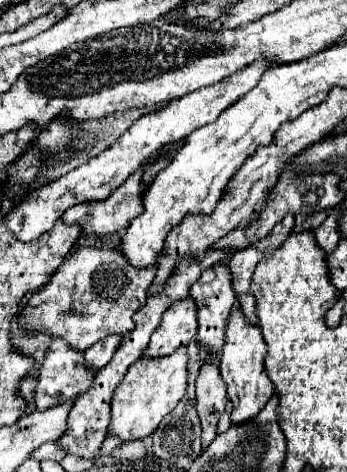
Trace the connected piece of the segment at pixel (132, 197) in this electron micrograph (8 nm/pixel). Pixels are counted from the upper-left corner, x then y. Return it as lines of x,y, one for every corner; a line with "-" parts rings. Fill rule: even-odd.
138,169
138,173
130,175
126,179
126,183
122,183
108,199
102,201
90,201
90,205
74,205
74,209
68,209
62,215
62,221
66,225
80,225
82,235
110,235
116,233
120,229
126,229
130,225
130,221
134,217
138,217
138,213
142,213
142,197
144,191
140,187
140,177
142,177
142,169

